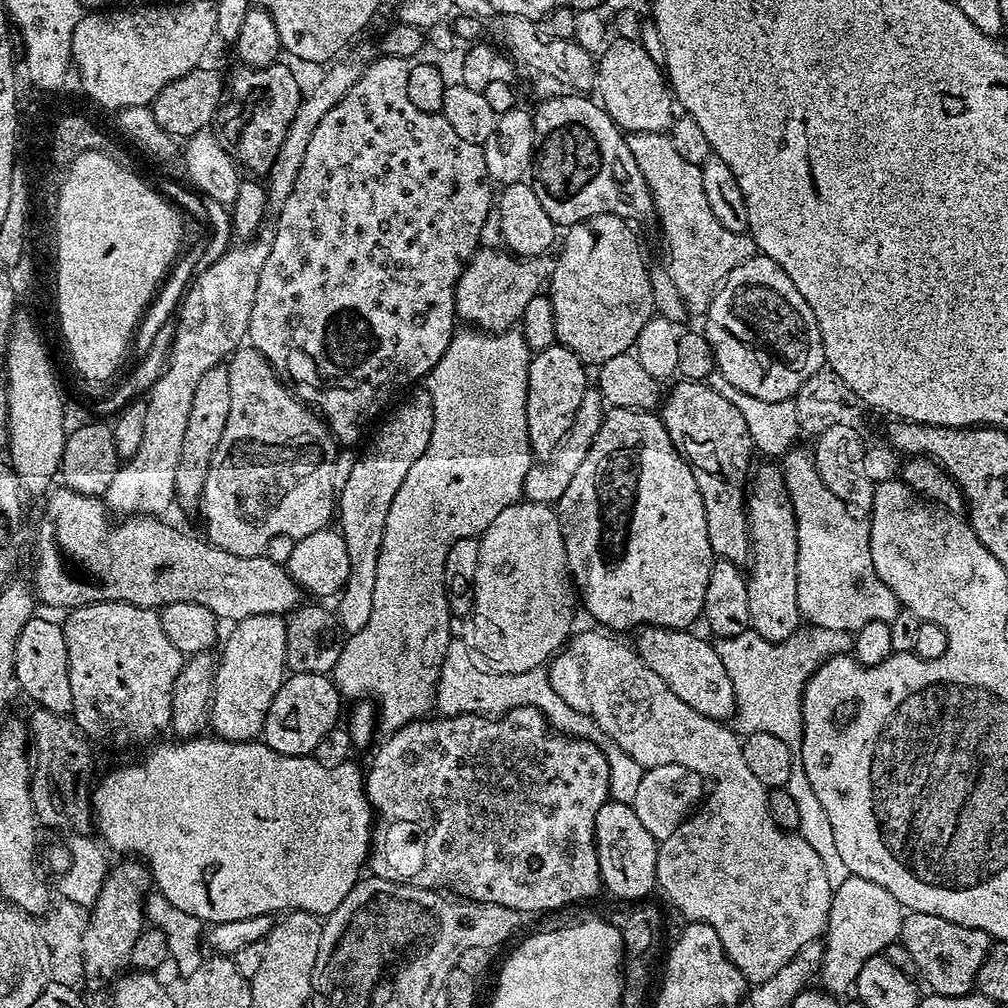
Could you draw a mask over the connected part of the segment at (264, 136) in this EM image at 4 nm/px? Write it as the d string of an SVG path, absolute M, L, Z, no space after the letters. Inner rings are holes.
M277 62L268 68L244 66L239 70L241 72L230 80L231 95L233 92L236 96L264 96L264 101L253 106L252 113L249 114L248 121L240 132L238 160L253 172L249 172L253 177L264 178L274 166L278 152L282 150L282 142L286 138L288 127L294 122L294 116L300 109L302 93L287 63Z

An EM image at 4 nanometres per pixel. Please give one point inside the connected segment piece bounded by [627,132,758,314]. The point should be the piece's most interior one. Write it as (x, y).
(701, 252)

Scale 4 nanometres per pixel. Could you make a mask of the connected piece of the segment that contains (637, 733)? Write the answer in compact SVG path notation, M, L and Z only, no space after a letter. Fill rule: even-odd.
M575 633L551 659L548 677L554 692L572 710L588 716L593 725L612 740L615 747L630 754L646 770L662 765L681 765L692 770L704 768L738 768L746 769L744 747L739 735L719 720L708 719L687 706L668 686L666 682L650 670L633 647L628 647L607 633Z

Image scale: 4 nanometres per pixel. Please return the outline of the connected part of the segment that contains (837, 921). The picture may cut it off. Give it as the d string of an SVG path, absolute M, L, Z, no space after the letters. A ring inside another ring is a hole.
M849 875L842 886L832 893L832 905L828 911L828 926L822 937L824 955L818 965L819 987L828 994L841 994L853 987L858 970L871 956L879 956L887 944L896 944L900 935L902 909L900 903L878 882L870 882L861 876Z

